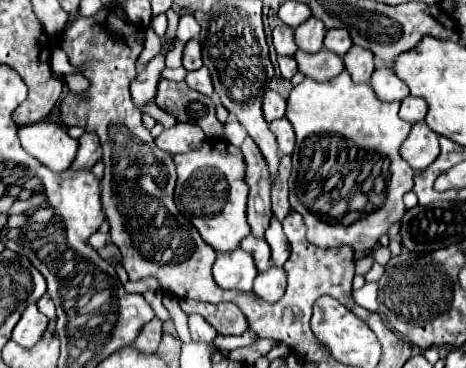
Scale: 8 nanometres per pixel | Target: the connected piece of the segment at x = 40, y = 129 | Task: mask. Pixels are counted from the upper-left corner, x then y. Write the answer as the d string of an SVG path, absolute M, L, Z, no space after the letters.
M28 124L18 130L18 136L22 148L52 172L68 170L76 158L78 140L70 138L66 128L58 124Z

